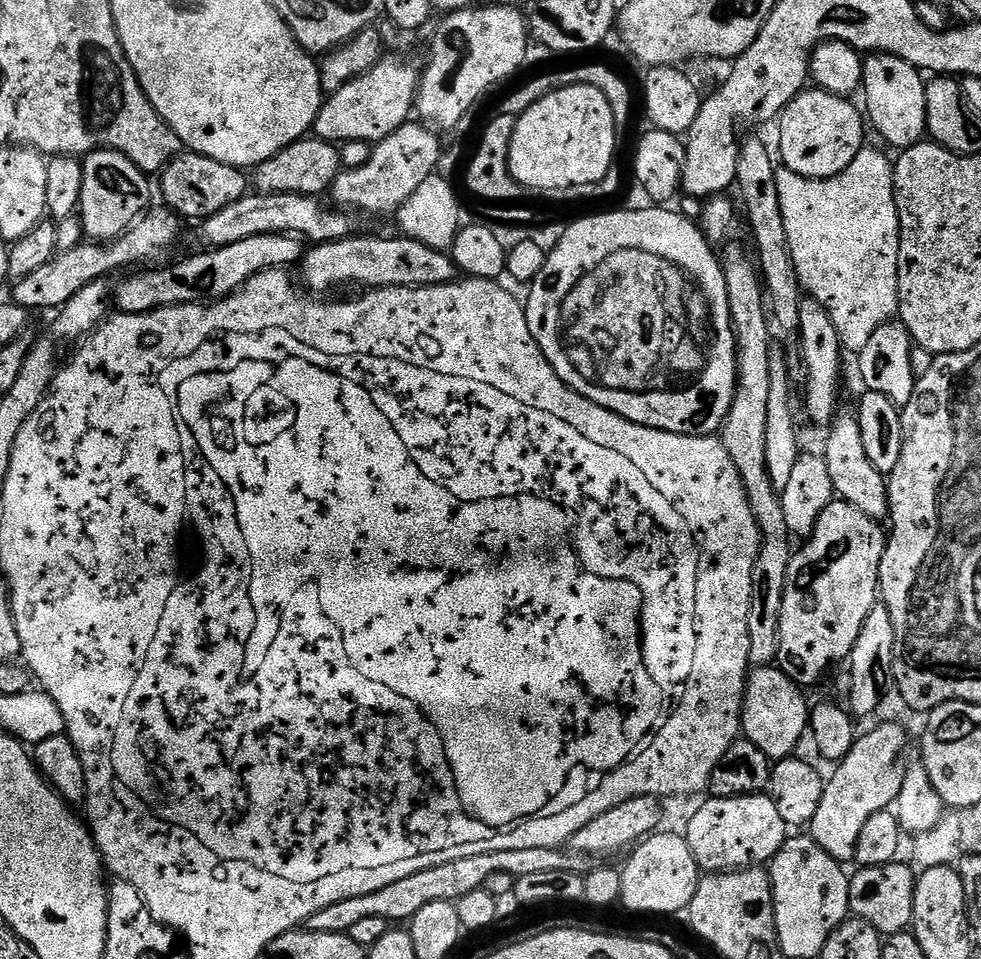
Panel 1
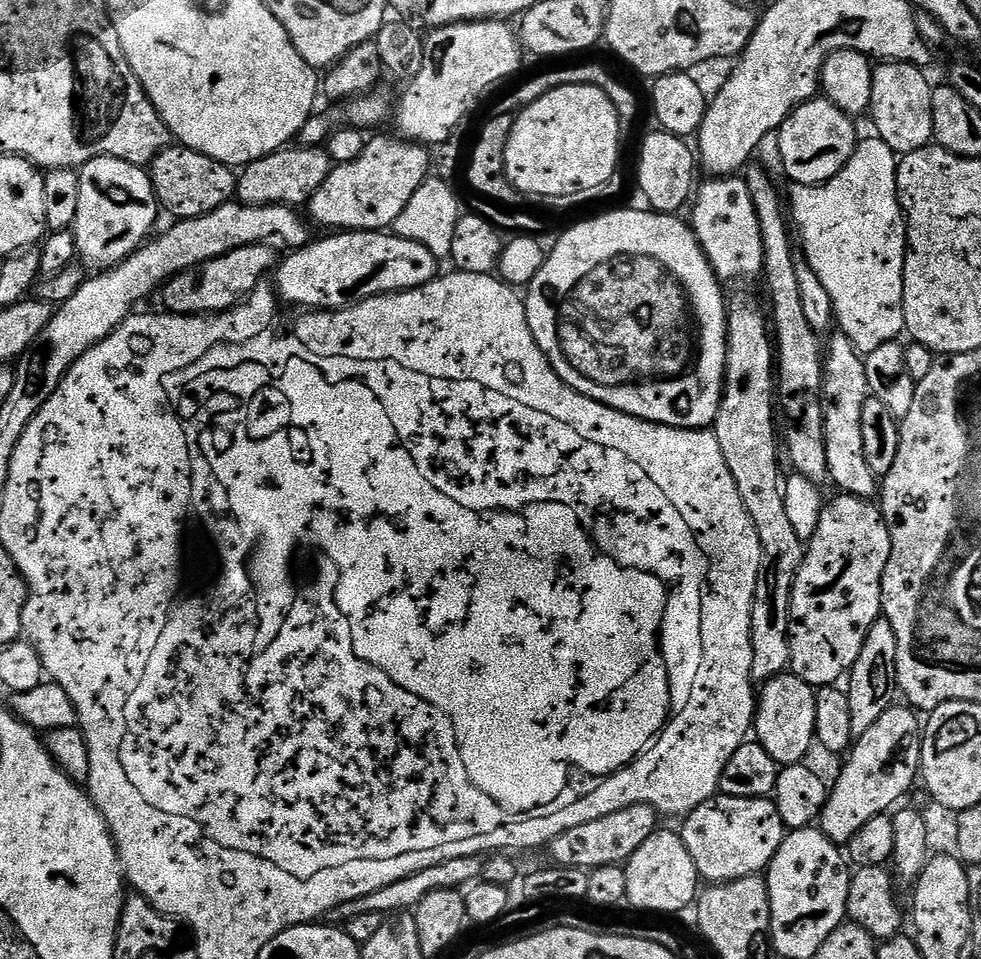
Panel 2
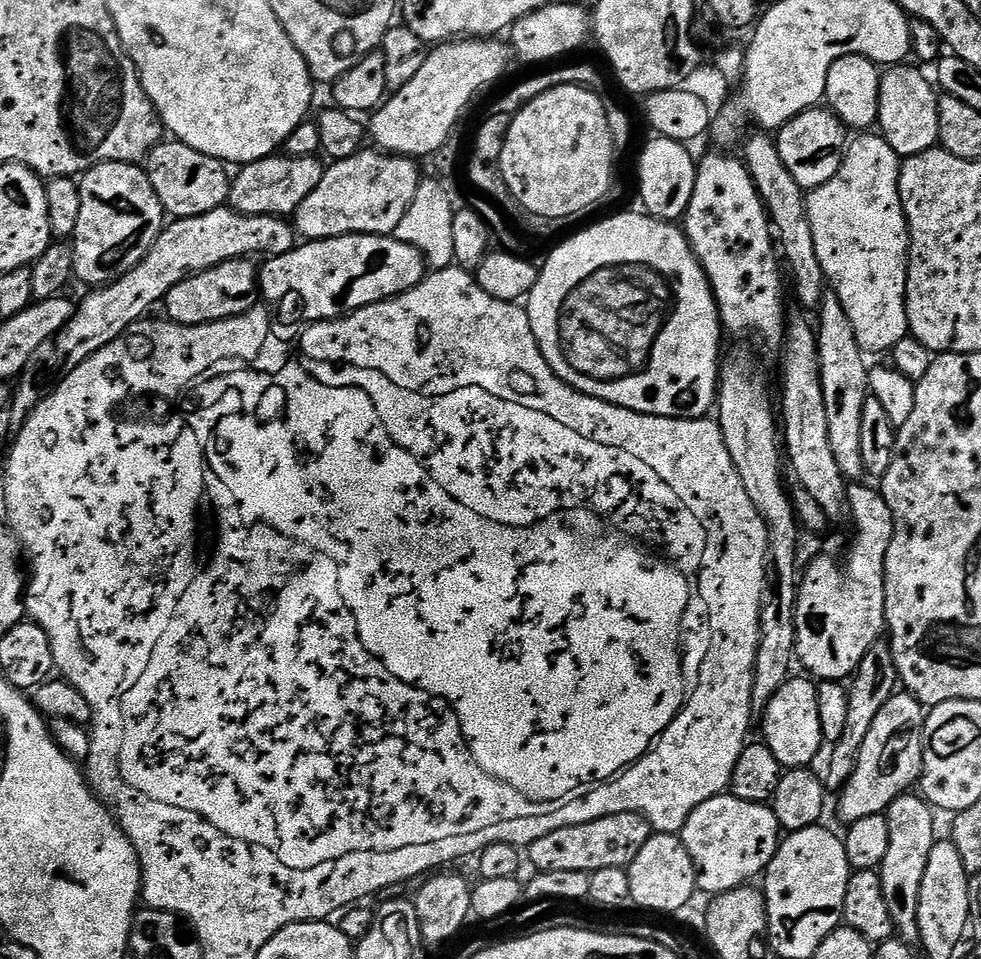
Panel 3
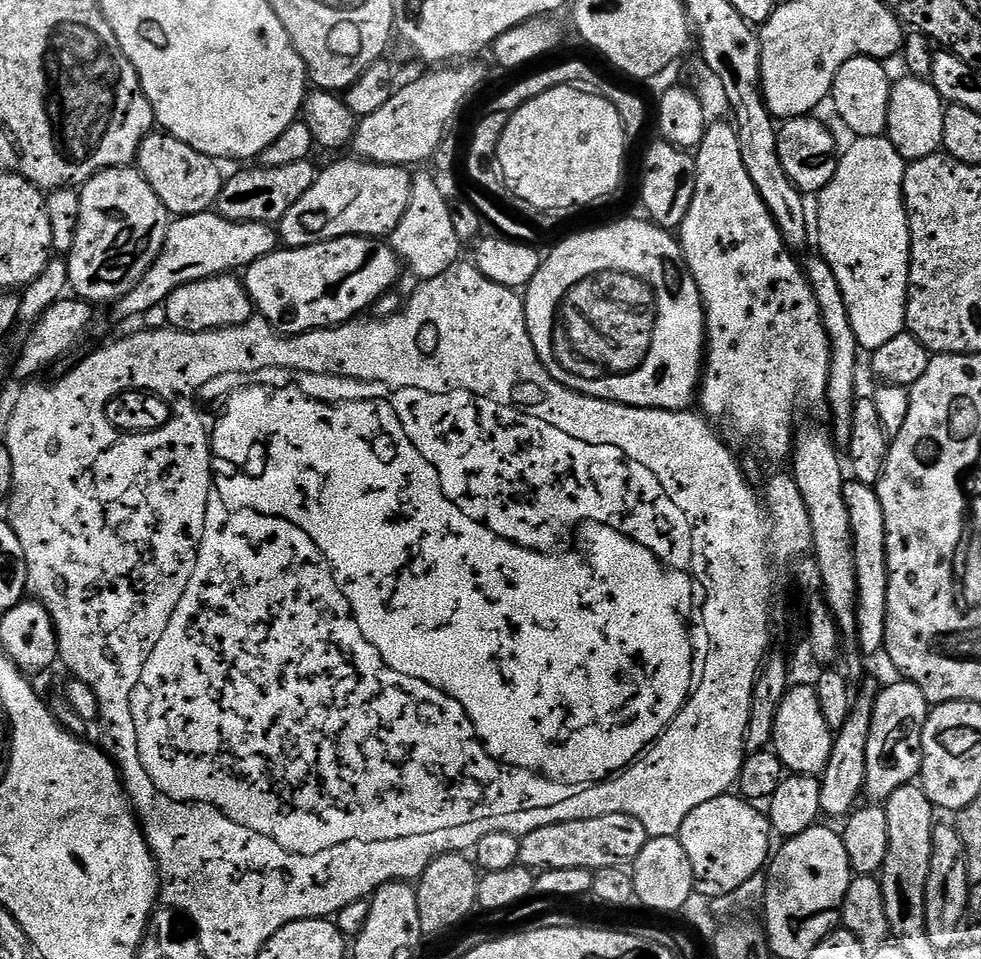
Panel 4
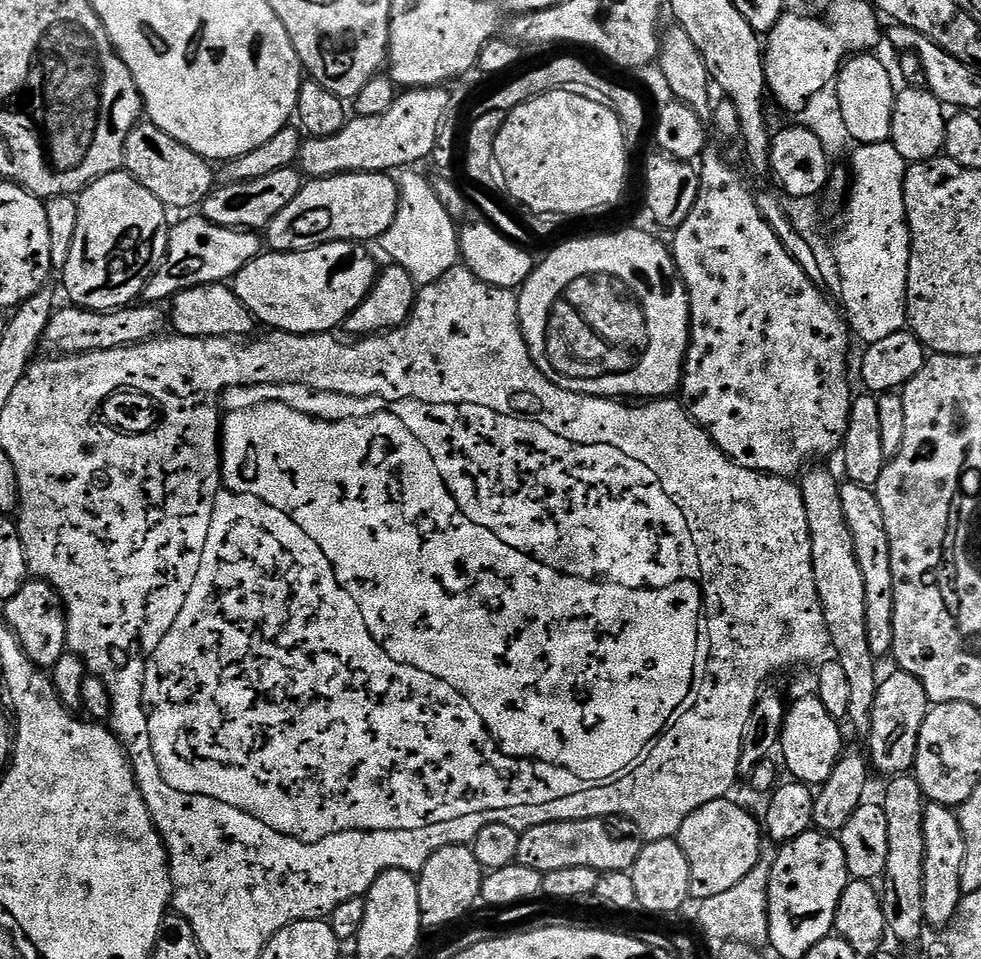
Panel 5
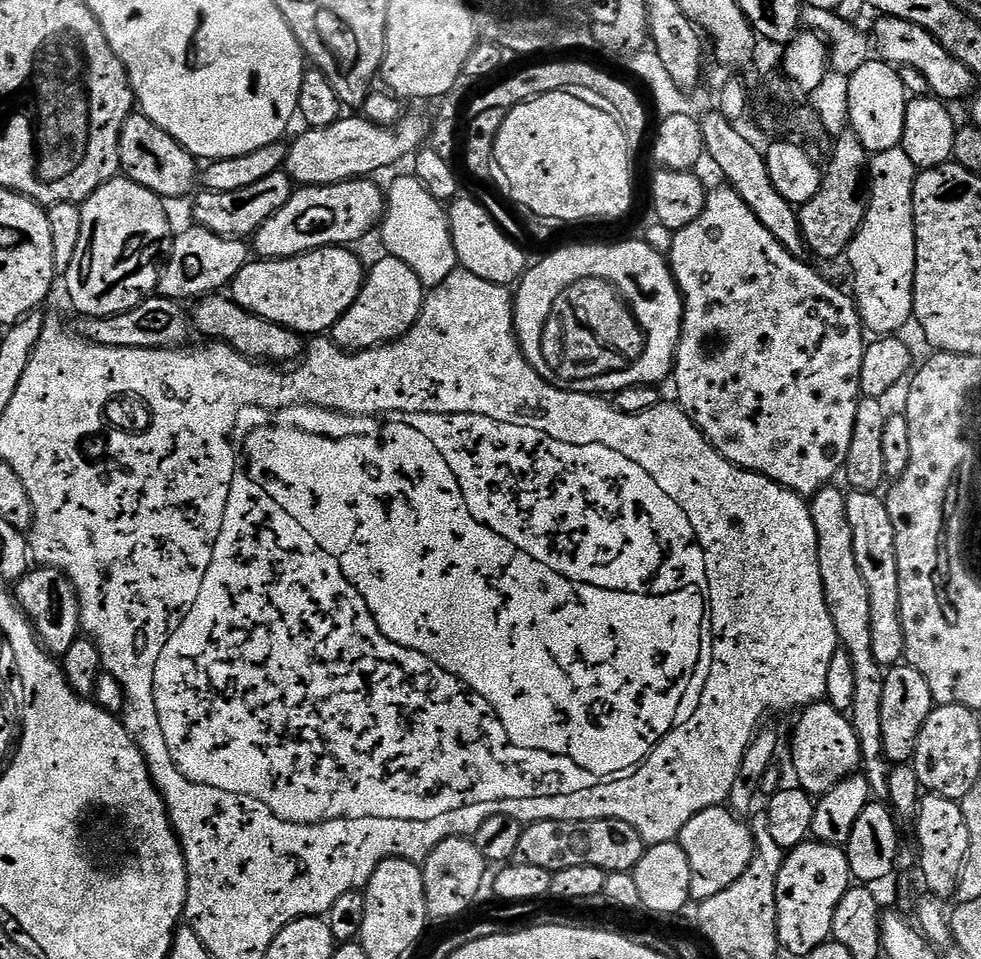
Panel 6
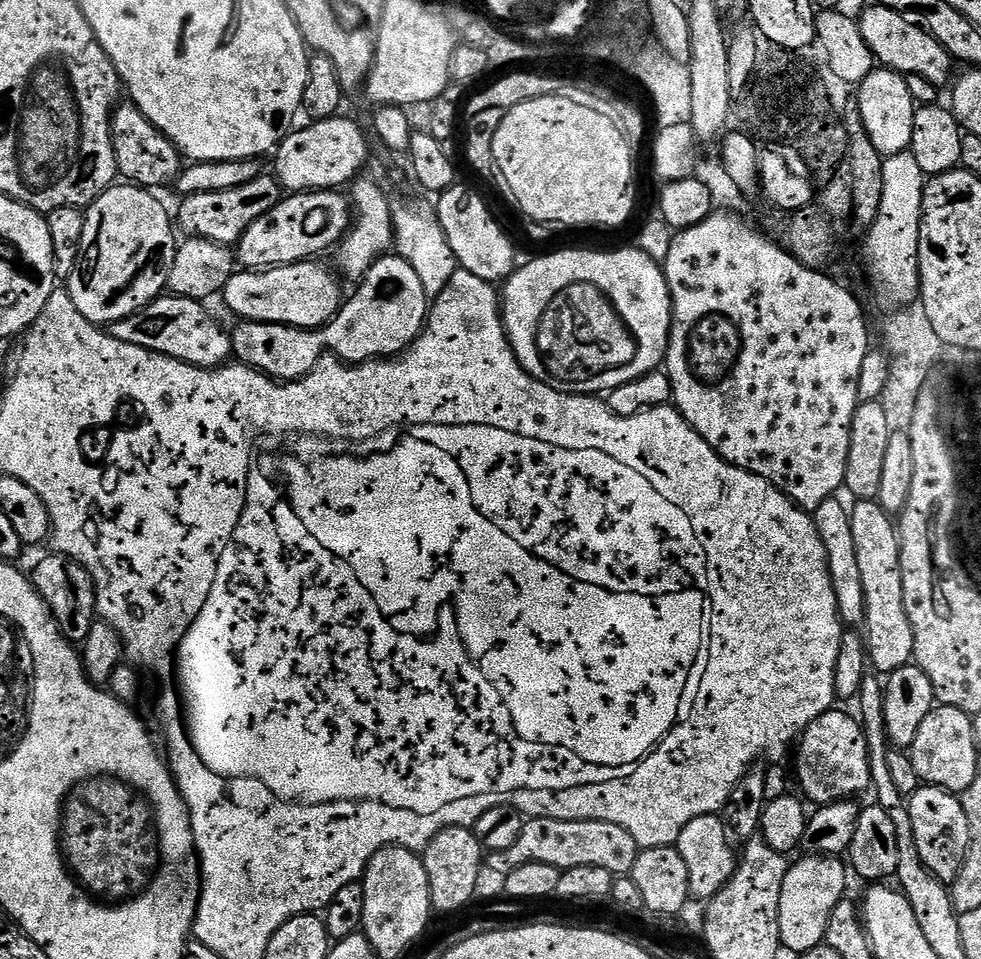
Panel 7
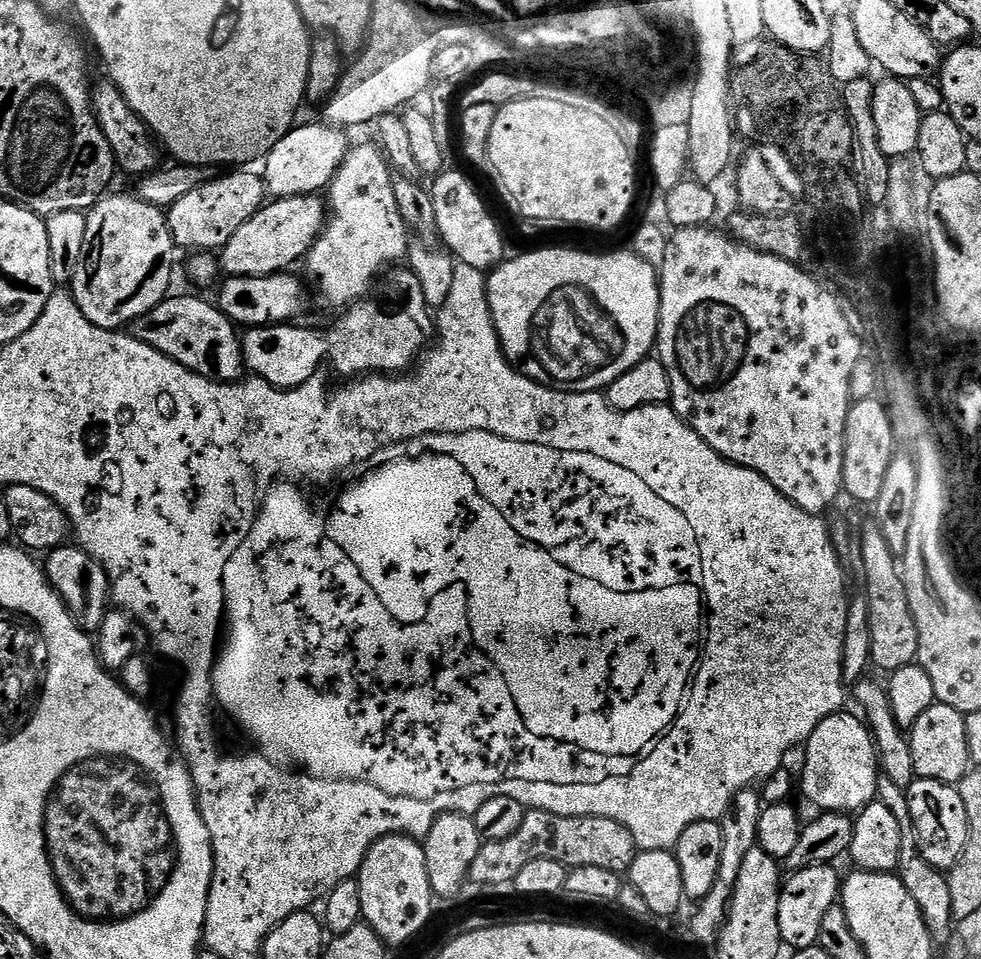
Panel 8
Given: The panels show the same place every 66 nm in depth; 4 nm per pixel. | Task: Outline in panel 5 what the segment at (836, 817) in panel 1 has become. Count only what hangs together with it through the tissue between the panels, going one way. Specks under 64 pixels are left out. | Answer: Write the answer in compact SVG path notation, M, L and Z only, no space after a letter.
M899 670L893 671L893 676L884 676L880 681L880 689L874 700L874 710L872 711L872 756L870 752L870 764L873 769L885 772L885 777L891 778L907 773L915 765L916 751L918 750L918 738L922 730L922 722L928 716L930 701L926 690L922 690L922 682L914 678L908 672Z

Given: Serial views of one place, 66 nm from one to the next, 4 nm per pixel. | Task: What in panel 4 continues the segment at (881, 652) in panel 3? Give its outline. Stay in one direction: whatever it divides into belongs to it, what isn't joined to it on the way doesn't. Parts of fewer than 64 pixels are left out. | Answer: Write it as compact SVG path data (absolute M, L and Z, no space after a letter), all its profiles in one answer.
M868 684L864 688L864 696L857 695L852 705L850 718L846 718L846 726L835 733L830 762L824 767L820 781L820 810L825 817L847 817L857 807L860 792L865 791L866 778L866 742L870 738L872 711L876 709L877 685Z

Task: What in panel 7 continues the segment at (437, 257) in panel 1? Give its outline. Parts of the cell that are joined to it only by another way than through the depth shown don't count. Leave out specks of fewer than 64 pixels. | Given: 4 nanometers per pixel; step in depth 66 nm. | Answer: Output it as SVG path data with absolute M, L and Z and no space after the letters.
M311 260L270 269L238 270L233 273L230 282L226 282L222 293L224 304L240 320L274 322L295 328L319 330L336 317L336 311L342 303L342 295L340 296L341 277L339 275L333 276L330 269L318 263L320 262Z

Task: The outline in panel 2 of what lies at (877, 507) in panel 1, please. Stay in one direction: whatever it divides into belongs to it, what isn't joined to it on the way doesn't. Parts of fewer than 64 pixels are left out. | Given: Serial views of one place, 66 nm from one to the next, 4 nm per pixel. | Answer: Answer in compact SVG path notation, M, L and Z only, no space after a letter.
M833 331L827 340L823 358L824 441L828 473L831 483L836 483L841 493L872 498L878 492L878 477L874 470L870 470L866 462L866 450L862 446L862 406L870 398L864 357L842 331Z

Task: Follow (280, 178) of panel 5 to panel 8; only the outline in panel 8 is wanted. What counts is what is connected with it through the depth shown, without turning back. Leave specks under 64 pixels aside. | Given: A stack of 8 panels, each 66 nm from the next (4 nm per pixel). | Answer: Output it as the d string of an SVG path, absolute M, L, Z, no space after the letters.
M232 170L229 176L222 176L199 184L190 194L178 198L172 208L167 209L170 234L174 238L177 249L189 248L192 254L212 254L226 246L230 237L245 222L250 222L254 214L266 203L264 177L259 171Z

